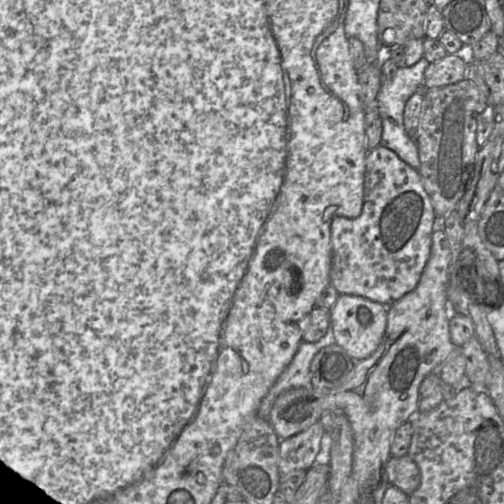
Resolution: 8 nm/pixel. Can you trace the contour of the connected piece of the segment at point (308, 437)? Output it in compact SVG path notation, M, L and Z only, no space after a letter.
M320 422L308 429L280 441L279 474L284 476L295 470L308 471L319 461L319 451L325 430Z

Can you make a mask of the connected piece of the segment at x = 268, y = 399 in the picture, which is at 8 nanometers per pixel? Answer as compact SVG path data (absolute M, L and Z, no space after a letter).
M331 321L326 334L319 341L302 341L290 364L278 377L267 395L262 399L257 414L261 418L268 420L275 400L283 392L292 388L312 387L310 366L313 358L321 349L334 344L336 344L336 340L331 327Z

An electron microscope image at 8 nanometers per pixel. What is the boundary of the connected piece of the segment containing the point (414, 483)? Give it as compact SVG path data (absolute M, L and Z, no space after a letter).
M409 455L390 457L385 471L389 484L400 489L407 496L410 496L420 485L420 470Z

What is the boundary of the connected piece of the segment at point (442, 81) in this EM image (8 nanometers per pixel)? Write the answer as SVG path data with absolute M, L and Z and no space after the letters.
M470 47L465 49L466 55L463 52L448 54L443 59L430 63L424 73L424 89L447 86L466 79L467 64L474 58L472 49Z

